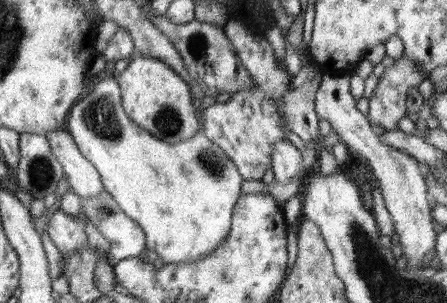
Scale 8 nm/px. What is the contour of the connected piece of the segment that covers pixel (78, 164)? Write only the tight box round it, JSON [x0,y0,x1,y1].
[45,128,105,200]

